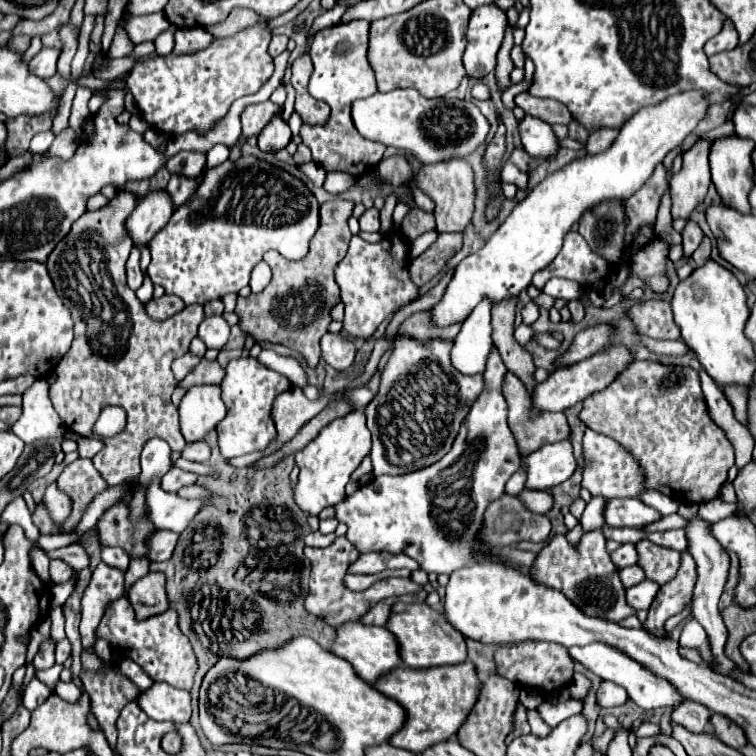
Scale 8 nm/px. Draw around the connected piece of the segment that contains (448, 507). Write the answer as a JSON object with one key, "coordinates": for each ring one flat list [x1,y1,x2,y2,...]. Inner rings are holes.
{"coordinates":[[490,353,484,372,484,390,472,404,460,436,456,438,452,450,428,466,426,470,416,470,416,474,402,476,376,476,362,488,358,488,352,496,344,498,344,502,336,504,336,518,348,526,346,538,364,554,364,552,392,552,406,554,414,558,422,570,436,574,450,574,458,568,468,566,470,562,498,562,492,550,484,546,478,538,484,526,484,512,492,500,504,496,504,486,508,478,520,468,520,452,514,440,512,430,508,428,508,404,502,396,502,382,506,376,506,366,501,364,498,353]]}

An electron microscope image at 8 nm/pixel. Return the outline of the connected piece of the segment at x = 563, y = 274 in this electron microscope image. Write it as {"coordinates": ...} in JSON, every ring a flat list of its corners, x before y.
{"coordinates":[[568,232,564,236,564,246,562,246,560,254,552,260,552,264,546,270,540,270,534,276,534,286,536,288,540,286,540,274,546,276,544,282,548,278,560,276,560,278,576,280,578,284,590,286,592,282,596,282,604,274,608,274,608,270,612,270,608,266,608,262,604,262,604,258,600,258,596,252,592,252,580,234]]}

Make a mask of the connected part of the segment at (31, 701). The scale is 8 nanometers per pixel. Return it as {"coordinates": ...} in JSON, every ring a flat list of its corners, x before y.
{"coordinates":[[34,678,24,694,22,694,22,704,28,708,28,710,36,710,42,702,46,702,46,698,52,694,52,690,48,690,48,686,44,682,40,682,38,678]]}

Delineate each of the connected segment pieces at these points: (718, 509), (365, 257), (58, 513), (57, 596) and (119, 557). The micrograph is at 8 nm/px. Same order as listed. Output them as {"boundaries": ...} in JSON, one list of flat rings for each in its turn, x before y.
{"boundaries":[[[714,498,714,500,708,500,706,504,700,504,698,512,700,512,700,516,704,520,714,524,718,520,724,520,724,518,736,514,738,512,738,504,736,502,724,502,722,498]],[[392,234,378,244,368,244,360,236,352,236,342,262,334,270,334,278,342,290,346,316,342,320,342,333,367,339,380,322,418,298,418,288,408,278,408,244,400,234]],[[50,484,50,486,46,488,44,502,46,502,46,506,48,506,54,522,58,522,58,524,64,522,64,518,70,514,72,502,70,502,70,498,68,498,64,492,60,492,60,490,56,488,56,484]],[[72,570,72,578,60,586,52,586,50,594,52,594,52,606,64,606,64,602,68,600,68,596,74,590,74,578,76,578,76,570]],[[104,548,102,550,102,562,106,566,112,566,112,568,118,568,120,572,126,572,128,570,128,564,130,564,130,558,124,554,124,550,120,548]]]}

